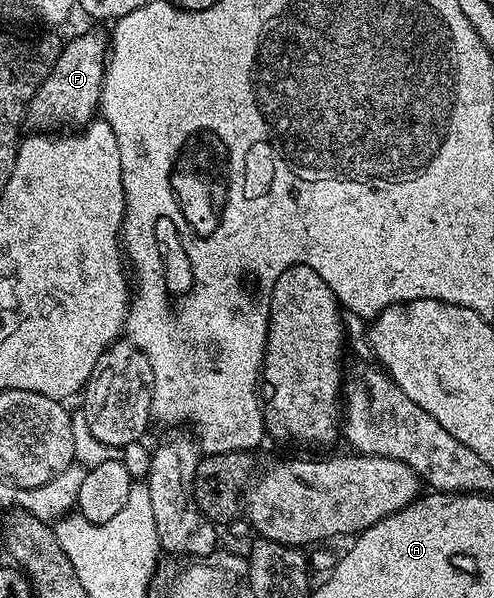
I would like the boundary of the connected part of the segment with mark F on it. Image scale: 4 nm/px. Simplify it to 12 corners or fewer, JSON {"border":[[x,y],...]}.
{"border":[[79,34],[27,105],[35,128],[79,128],[100,109],[109,38]]}

